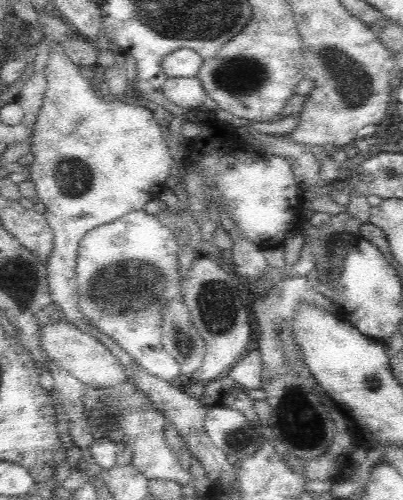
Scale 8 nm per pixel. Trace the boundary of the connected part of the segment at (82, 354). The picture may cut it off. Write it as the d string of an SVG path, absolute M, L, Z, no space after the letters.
M70 321L42 322L40 345L54 366L62 367L86 386L104 388L126 381L124 367L108 350L108 347Z

